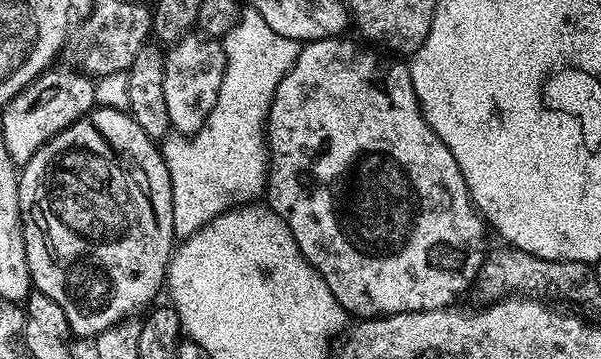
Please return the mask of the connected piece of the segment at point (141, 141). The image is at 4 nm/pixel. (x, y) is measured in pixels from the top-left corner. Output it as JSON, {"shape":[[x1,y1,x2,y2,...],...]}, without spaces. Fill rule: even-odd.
{"shape":[[98,106,80,120,76,120,66,130,62,130,52,140,48,140,21,167,18,176,18,203,22,213,22,235,26,245,26,259,30,269,30,281,37,293,48,296,48,300,56,300,60,308,64,308,64,316,70,325,71,335,87,340,93,339,110,326,115,326,121,318,129,318,141,306,149,307,155,301,158,289,163,288,168,278,172,251,176,246,174,237,174,217,172,216,172,188,166,161,156,142,149,138,144,129,126,110,113,110]]}

